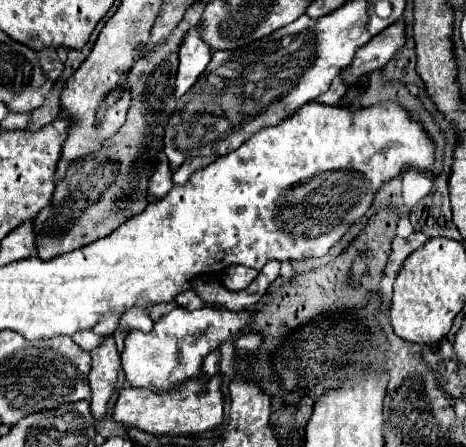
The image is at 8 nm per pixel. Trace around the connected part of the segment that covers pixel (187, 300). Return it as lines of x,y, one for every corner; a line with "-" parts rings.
187,290
187,292
181,292
177,298
177,304
179,306
183,306
183,308
189,308
189,310
197,310
197,308
201,308
203,306
203,302
197,298
197,294
195,292
191,292
191,290

